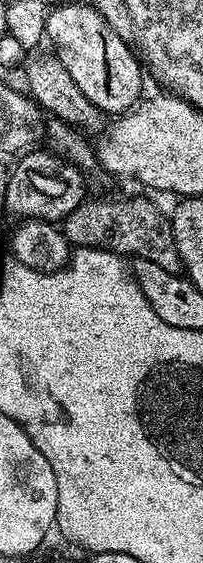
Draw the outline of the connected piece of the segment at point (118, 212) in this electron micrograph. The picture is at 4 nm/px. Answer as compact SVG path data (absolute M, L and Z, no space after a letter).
M89 198L65 216L62 230L69 244L76 247L100 247L138 259L159 260L163 251L171 252L174 247L169 220L148 199Z

